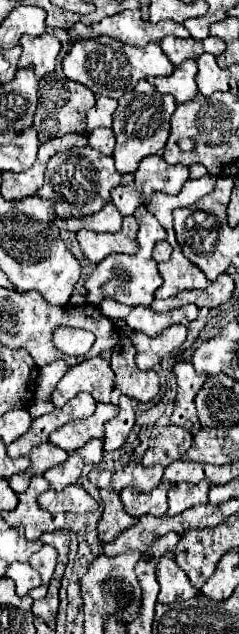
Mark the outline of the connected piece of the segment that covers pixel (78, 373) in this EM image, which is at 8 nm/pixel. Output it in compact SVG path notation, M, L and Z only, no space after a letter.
M92 357L66 371L56 391L52 393L54 407L64 407L66 401L80 391L90 393L98 403L110 403L110 391L114 389L114 375L106 359Z

